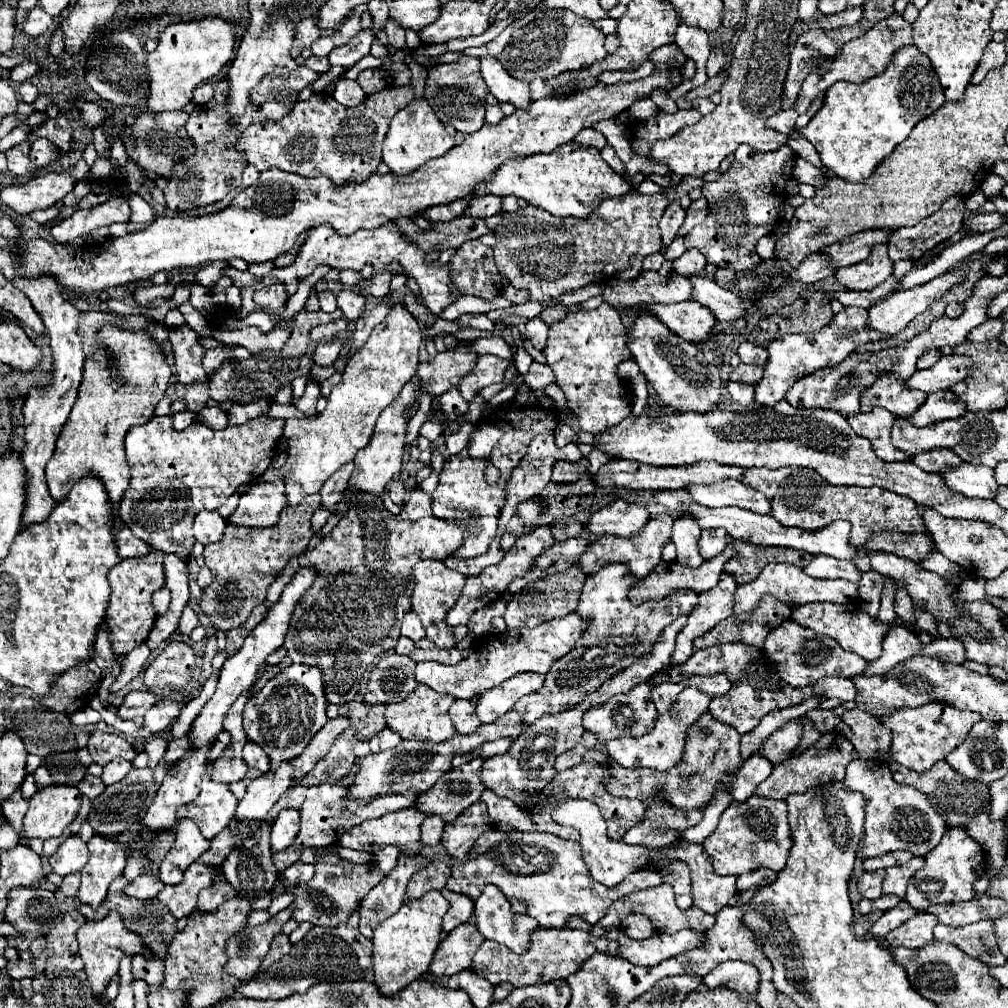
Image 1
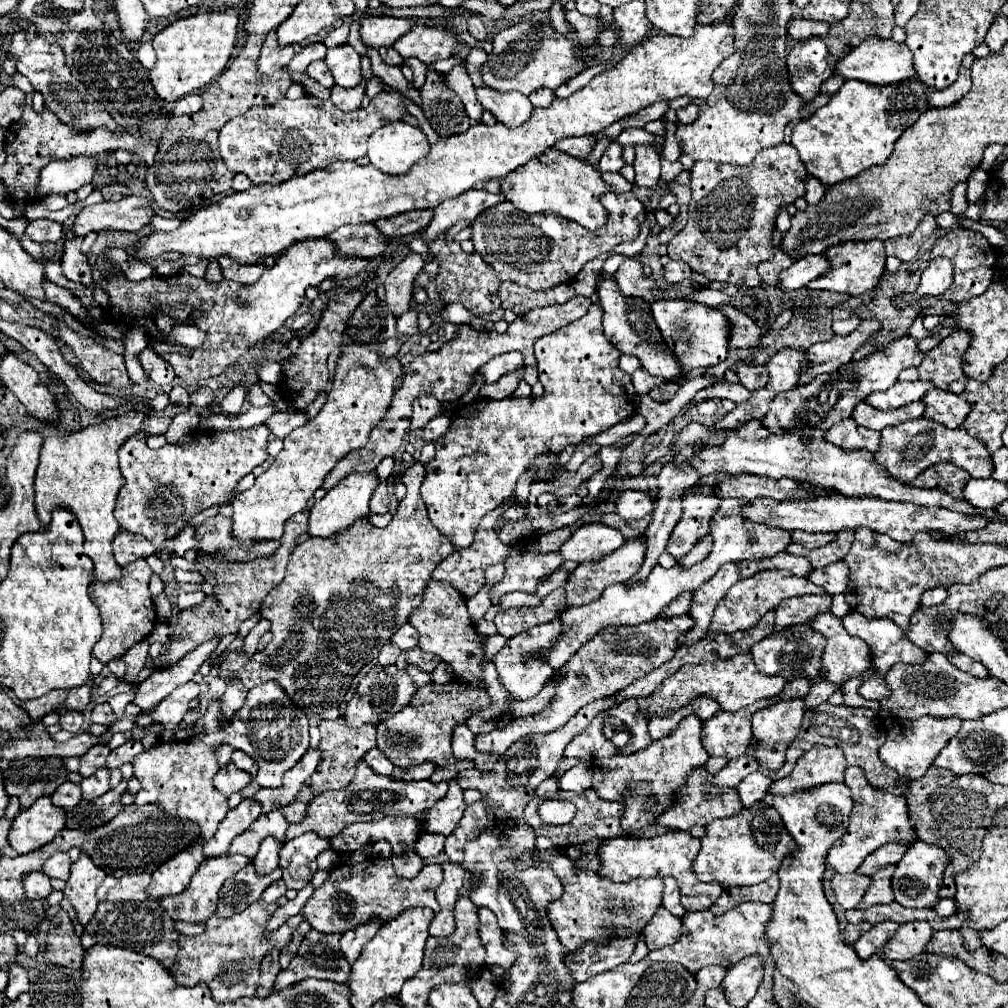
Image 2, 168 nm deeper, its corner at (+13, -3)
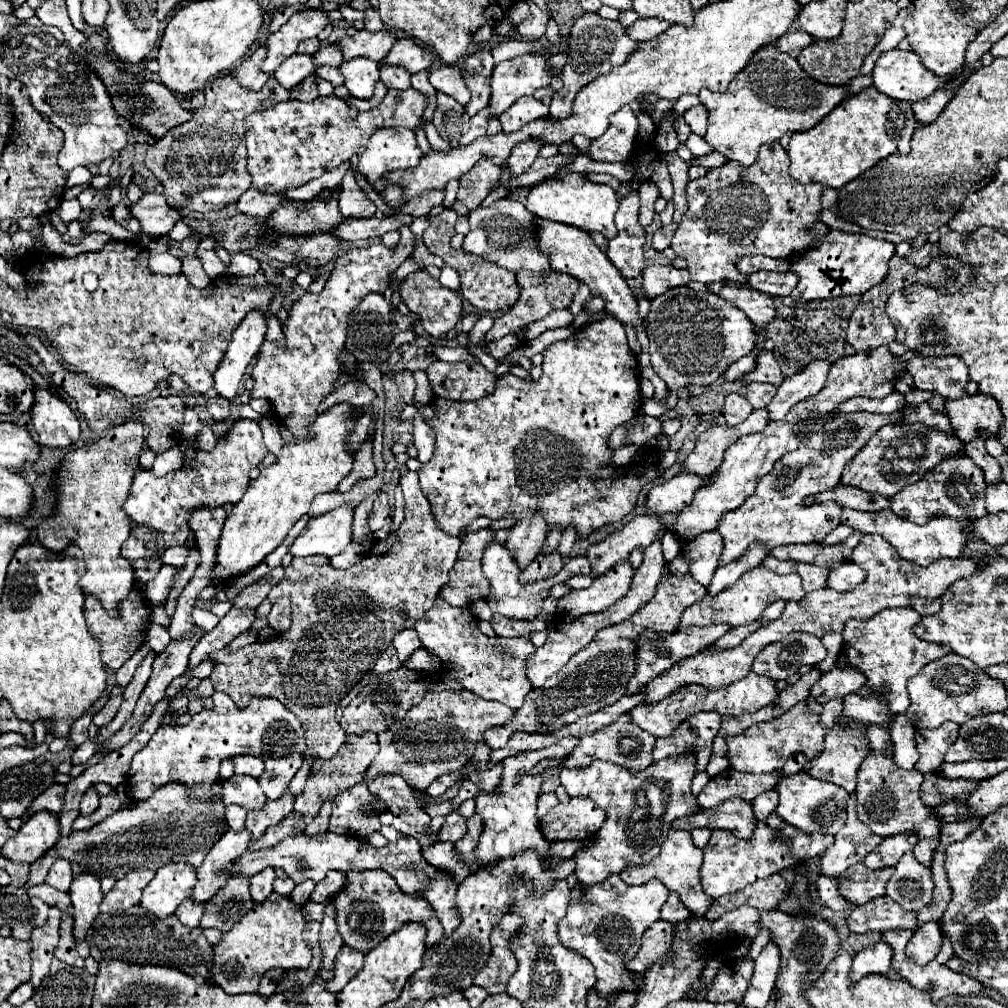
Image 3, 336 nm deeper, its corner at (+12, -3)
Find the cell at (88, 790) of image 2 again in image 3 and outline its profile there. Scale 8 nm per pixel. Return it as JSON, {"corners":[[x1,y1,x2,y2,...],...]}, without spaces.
{"corners":[[88,788,88,790,84,792,84,796,82,796,80,814,90,814,90,812,94,812,94,810,98,808,98,800,100,800,98,792,96,792,94,788]]}

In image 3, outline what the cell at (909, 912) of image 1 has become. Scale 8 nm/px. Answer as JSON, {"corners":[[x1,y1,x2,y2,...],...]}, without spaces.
{"corners":[[886,942,872,944,872,948,864,948,862,952,856,954,850,970,850,980,858,982,868,974,886,976,890,972,890,960,892,960,892,948]]}

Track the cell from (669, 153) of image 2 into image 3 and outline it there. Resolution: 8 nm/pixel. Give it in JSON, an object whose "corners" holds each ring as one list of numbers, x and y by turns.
{"corners":[[694,133,690,134,685,145,695,157,703,156,714,151,713,147,710,146,701,136]]}

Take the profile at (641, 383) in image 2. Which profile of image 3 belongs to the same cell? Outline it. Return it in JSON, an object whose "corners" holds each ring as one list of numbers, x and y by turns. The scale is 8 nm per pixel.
{"corners":[[688,286,670,288,664,296,658,296,650,302,648,312,648,338,650,338,650,354,652,354,652,366,656,374,668,384,670,390,670,404,676,404,678,396,676,390,686,384,698,384,708,386,716,382,730,364,734,364,738,358,750,354,756,348,756,326,748,320,748,316,736,308,732,302,726,302,714,292,694,292]]}

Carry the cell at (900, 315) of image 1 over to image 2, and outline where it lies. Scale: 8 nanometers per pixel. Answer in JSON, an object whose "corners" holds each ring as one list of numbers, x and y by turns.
{"corners":[[865,318,865,320,861,320,859,328,853,330,849,336,835,334,827,342,813,344,807,350,807,358,813,362,813,368,803,372,797,384,807,384,807,382,811,382,811,378,815,378,817,374,823,374,823,372,827,372,827,374,835,372,841,364,847,364,853,358,853,354,859,350,859,346,863,346,879,330,881,330,881,322,877,318]]}

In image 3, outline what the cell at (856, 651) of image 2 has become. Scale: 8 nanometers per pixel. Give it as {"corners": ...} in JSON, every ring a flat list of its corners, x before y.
{"corners":[[834,666,828,674,822,674,822,678,810,688,810,696,816,702,826,704,828,700,834,700,836,696,846,696,852,692,858,692,864,684,866,684,866,676,858,668]]}

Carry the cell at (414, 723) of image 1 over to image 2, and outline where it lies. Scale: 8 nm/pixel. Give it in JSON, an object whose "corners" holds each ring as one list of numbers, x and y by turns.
{"corners":[[453,680,447,684,429,684,415,692,411,704,399,710,395,716,377,724,377,748,401,768,419,764,419,762,435,762,439,766,447,766,455,762,451,752,451,732,457,724,465,722,471,712,479,706,489,704,487,694,481,690,467,690,461,682]]}

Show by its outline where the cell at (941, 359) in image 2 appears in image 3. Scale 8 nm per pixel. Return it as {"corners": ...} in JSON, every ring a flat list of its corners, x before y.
{"corners":[[916,356,906,362,906,372,912,376,918,390,942,394,950,400,962,398,968,384,968,368,956,356]]}

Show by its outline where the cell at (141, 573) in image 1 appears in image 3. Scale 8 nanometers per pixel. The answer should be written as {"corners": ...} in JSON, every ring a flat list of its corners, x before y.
{"corners":[[132,590,128,594,128,598,120,604,120,618,112,618,108,616,108,612,104,608,100,608,100,602,94,596,86,596,84,602,84,616,86,616,86,624,90,634,100,640,102,646,102,662,110,668,110,670,118,670,136,650,138,644,138,636,140,636,140,628,150,620,150,608,146,604,146,600,142,600,142,594,138,590]]}

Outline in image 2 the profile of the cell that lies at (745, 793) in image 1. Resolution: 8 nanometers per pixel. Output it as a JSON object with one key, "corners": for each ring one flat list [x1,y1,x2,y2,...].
{"corners":[[751,772,751,776,747,776,747,780,743,780,743,784,739,784,737,788,741,804,749,808,753,802,763,800,769,786,771,786,771,780,767,776,763,776,761,772]]}

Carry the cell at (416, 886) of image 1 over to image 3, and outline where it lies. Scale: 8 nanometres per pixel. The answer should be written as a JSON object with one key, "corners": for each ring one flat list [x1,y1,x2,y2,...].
{"corners":[[366,870,366,872,348,872,346,886,342,892,338,892,332,902,336,904,338,912,338,932,348,948,356,948,362,954,368,954,374,950,384,938,388,938,392,932,400,930,408,922,418,922,426,928,426,946,434,946,442,938,442,926,438,918,434,916,430,904,424,900,424,896,408,896,404,894,392,876,388,876,384,870]]}

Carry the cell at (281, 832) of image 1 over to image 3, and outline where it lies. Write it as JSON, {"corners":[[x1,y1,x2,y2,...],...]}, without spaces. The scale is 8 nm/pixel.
{"corners":[[266,868,250,878,250,894,252,894,254,904,262,904,272,894,274,878,276,878,274,868]]}

